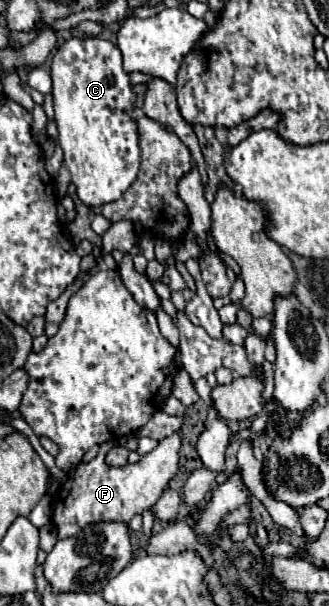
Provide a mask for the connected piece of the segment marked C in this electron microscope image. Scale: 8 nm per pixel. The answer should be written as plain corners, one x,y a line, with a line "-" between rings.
72,37
58,49
50,73
58,139
80,201
90,209
118,201
134,183
140,167
138,133
132,117
134,91
122,69
118,47
98,37

